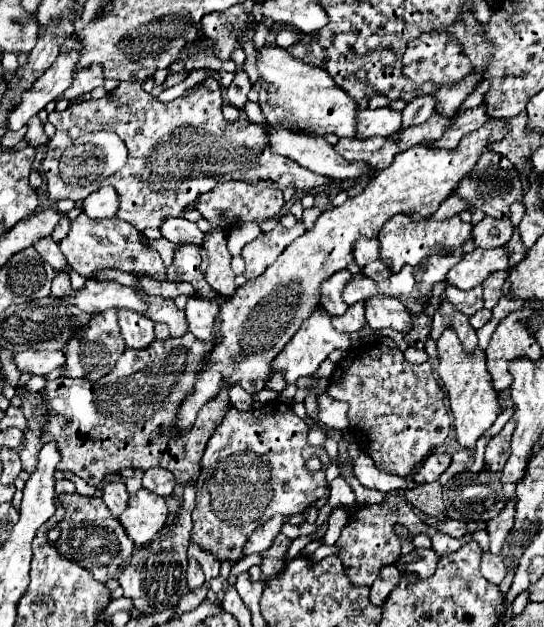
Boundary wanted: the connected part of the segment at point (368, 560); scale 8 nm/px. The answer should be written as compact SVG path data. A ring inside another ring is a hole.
M387 495L383 505L369 505L369 507L359 507L351 511L349 525L341 531L337 545L341 547L339 559L343 561L343 567L349 579L353 581L353 585L373 585L381 567L393 565L399 561L401 539L393 531L395 523L407 527L411 535L417 535L417 533L429 535L429 525L425 525L421 517L413 511L413 507L407 501L403 501L399 495Z

